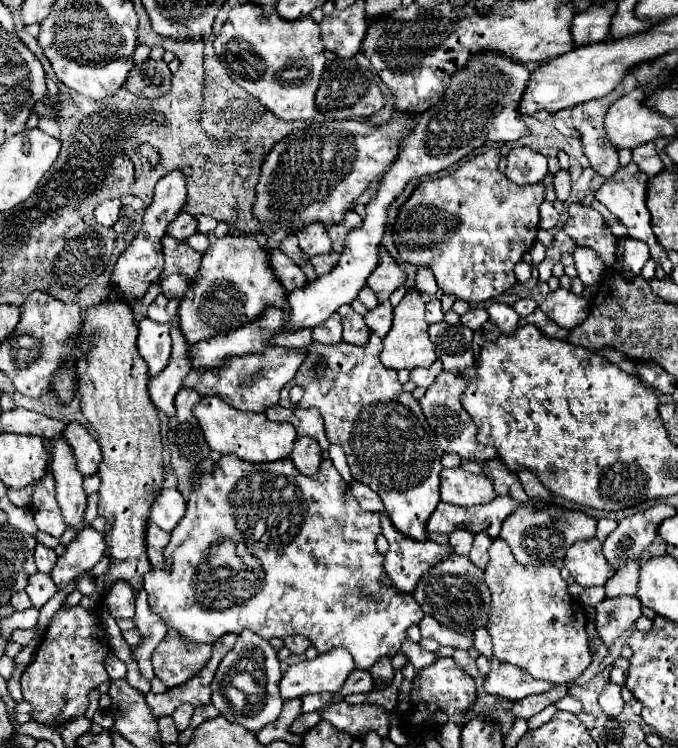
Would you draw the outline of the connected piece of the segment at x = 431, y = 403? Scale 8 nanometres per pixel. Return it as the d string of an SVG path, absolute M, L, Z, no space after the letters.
M442 371L436 377L434 385L420 399L420 405L422 405L422 411L424 411L430 427L434 429L438 445L442 447L444 453L456 453L462 459L472 459L472 461L488 461L488 459L496 457L496 449L492 449L488 445L480 445L476 441L476 425L460 403L460 397L462 397L466 385L468 385L468 381L466 381L464 375Z

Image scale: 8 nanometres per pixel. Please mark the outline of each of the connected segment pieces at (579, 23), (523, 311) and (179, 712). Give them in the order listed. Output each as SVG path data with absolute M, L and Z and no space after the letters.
M604 1L604 5L590 5L578 13L572 21L572 37L576 45L600 43L610 33L612 13L616 13L616 1Z
M520 299L520 301L514 303L514 309L516 309L516 313L518 313L520 317L526 317L526 315L532 313L536 307L538 307L538 303L536 303L534 299Z
M184 703L184 705L180 705L180 707L172 713L172 717L174 717L174 723L176 723L176 729L178 729L178 731L184 731L184 729L190 725L192 711L194 711L194 707Z

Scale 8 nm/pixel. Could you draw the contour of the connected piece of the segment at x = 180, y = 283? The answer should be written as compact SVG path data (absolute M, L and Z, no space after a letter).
M168 275L160 283L162 295L166 295L168 299L182 299L186 295L188 285L190 285L190 279L184 275Z

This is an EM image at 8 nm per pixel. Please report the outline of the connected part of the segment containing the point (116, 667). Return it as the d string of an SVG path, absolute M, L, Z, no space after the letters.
M108 653L108 659L104 659L104 665L106 665L106 671L112 681L126 677L126 663L120 661L114 653Z

